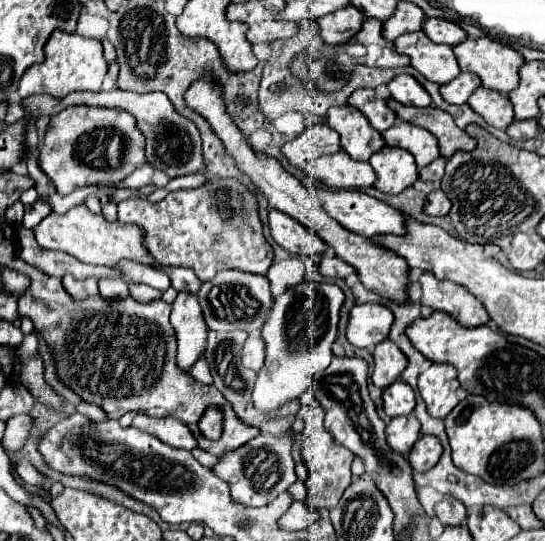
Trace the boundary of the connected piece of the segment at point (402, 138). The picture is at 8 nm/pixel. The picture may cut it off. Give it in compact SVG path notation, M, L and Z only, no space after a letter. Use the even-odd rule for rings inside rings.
M399 120L395 126L383 132L383 140L387 146L399 146L409 150L415 156L415 162L419 168L425 168L435 158L439 158L437 138L433 138L433 134L409 122Z

